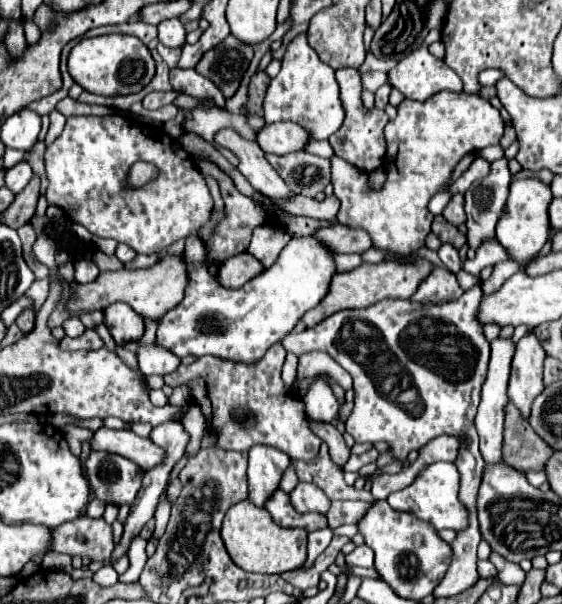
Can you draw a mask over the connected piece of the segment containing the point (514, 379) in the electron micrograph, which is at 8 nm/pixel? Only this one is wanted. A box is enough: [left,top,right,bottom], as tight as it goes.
[508,330,546,418]

